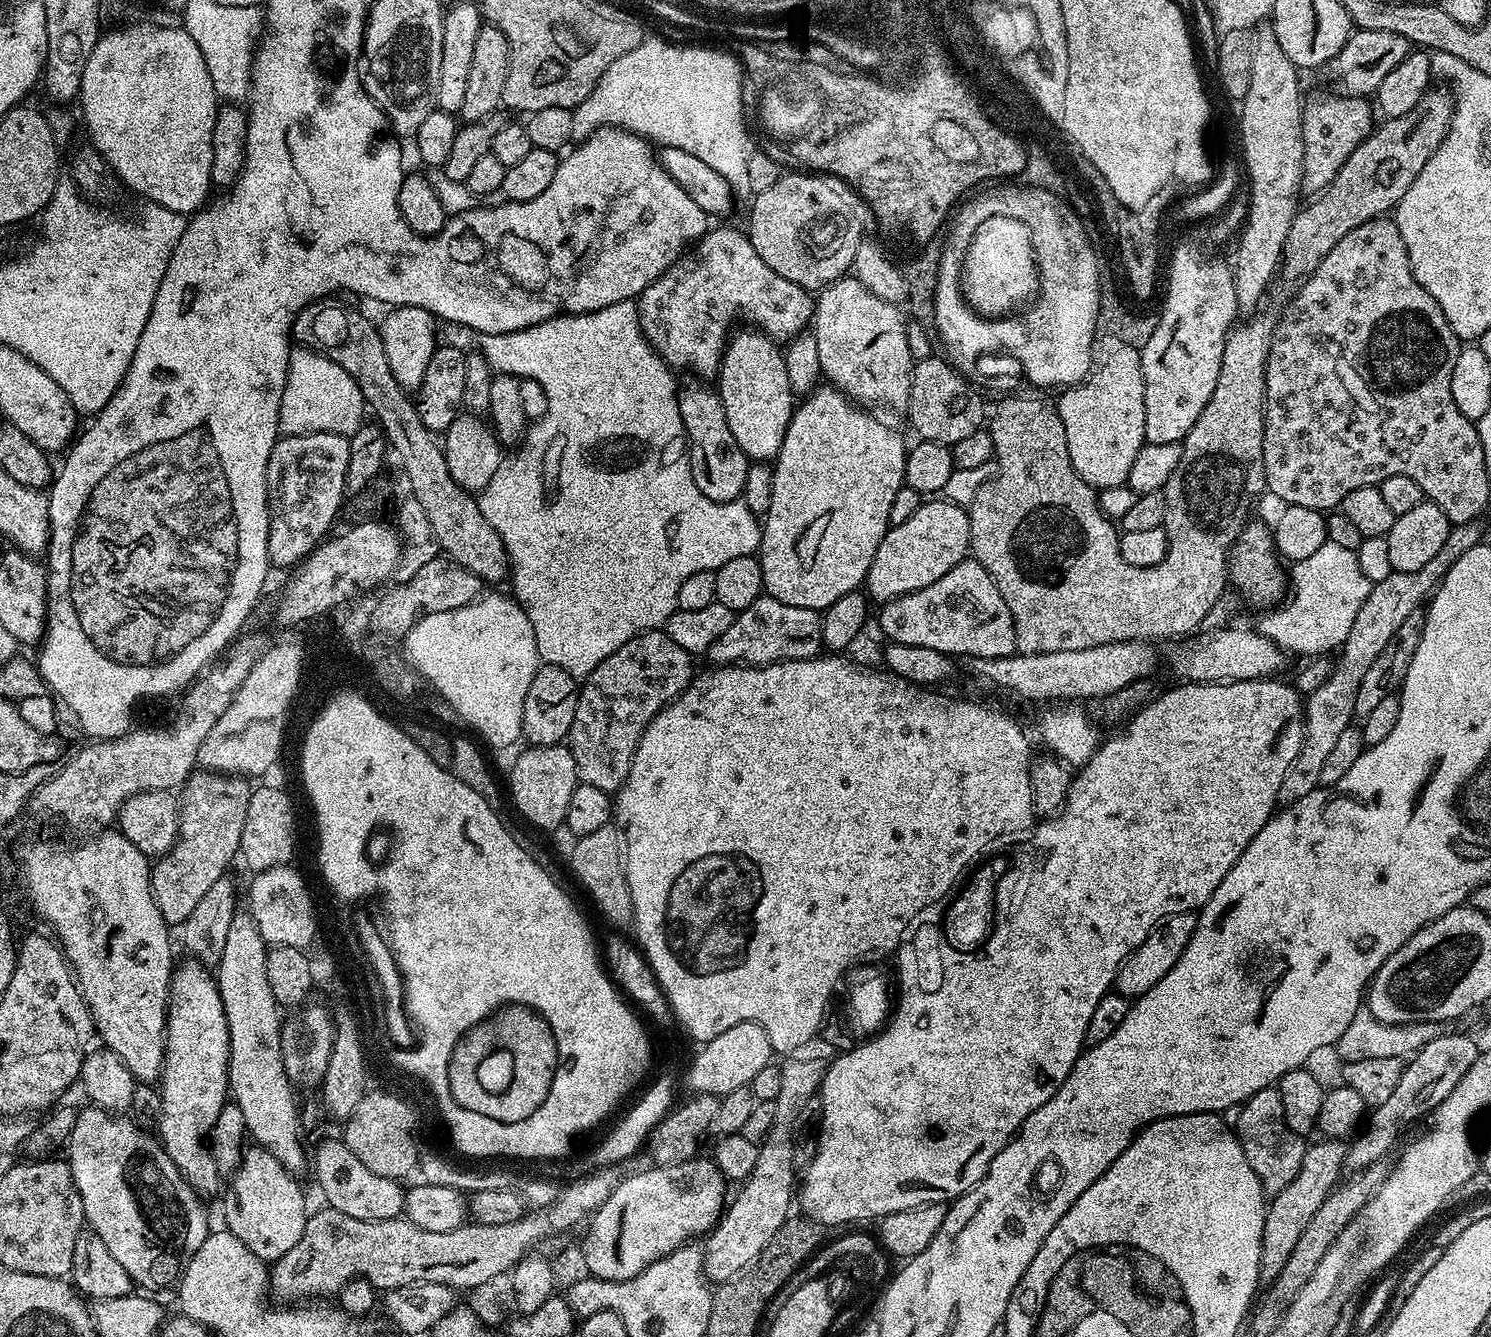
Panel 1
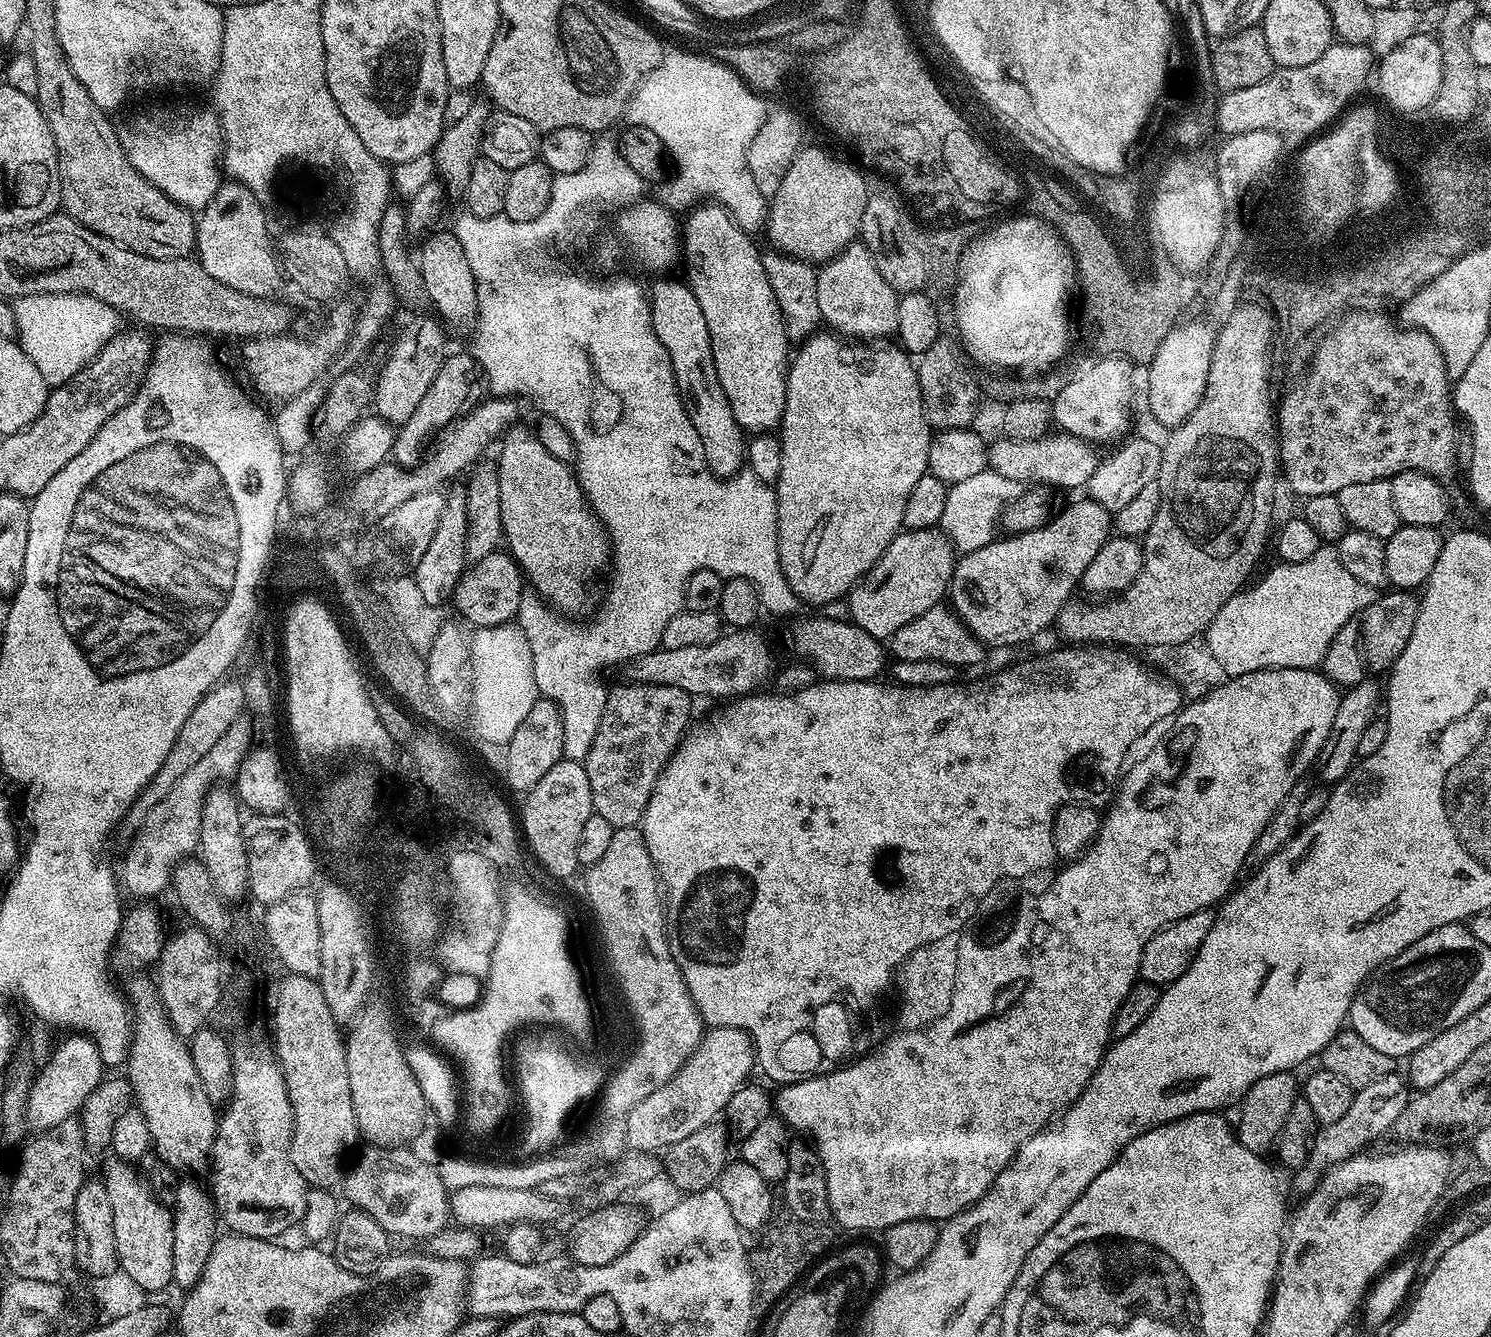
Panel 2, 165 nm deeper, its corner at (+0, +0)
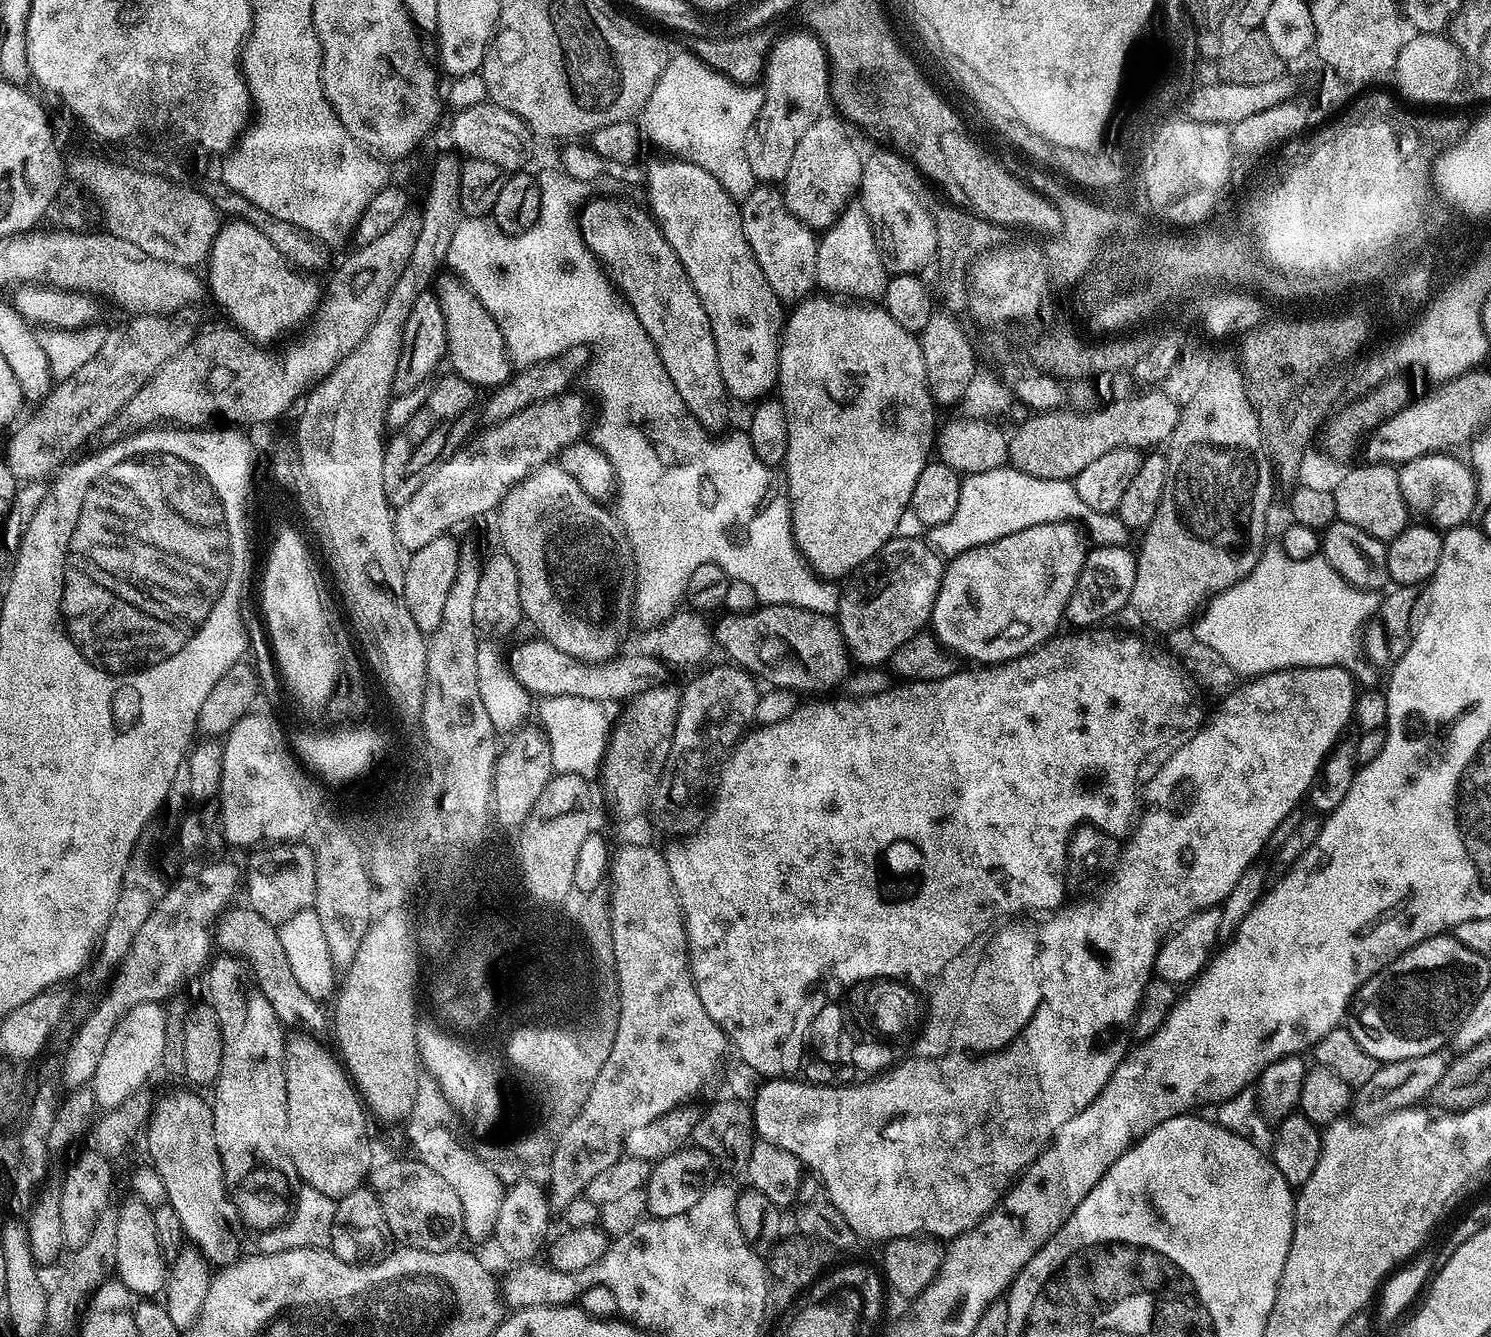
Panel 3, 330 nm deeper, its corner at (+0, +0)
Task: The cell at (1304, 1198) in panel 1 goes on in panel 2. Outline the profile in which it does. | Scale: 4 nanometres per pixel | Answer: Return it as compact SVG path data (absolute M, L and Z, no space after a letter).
M1393 1074L1386 1078L1378 1078L1378 1082L1370 1082L1370 1086L1359 1089L1350 1102L1350 1110L1338 1122L1323 1125L1314 1138L1314 1146L1310 1150L1310 1158L1301 1168L1295 1169L1292 1184L1301 1194L1308 1194L1323 1179L1329 1168L1346 1162L1351 1156L1361 1155L1371 1140L1384 1136L1395 1129L1398 1114L1406 1110L1410 1099L1410 1088L1405 1077Z

